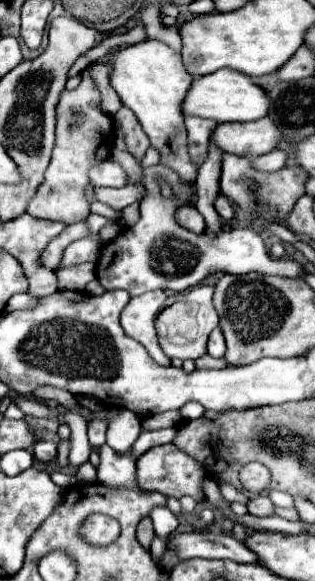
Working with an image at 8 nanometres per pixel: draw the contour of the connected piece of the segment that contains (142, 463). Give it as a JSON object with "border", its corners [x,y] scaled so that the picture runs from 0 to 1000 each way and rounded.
{"border":[[[517,764],[517,768],[479,771],[435,792],[435,833],[448,843],[467,843],[467,847],[498,843],[543,857],[575,857],[600,850],[632,864],[644,854],[638,823],[644,823],[644,809],[625,802],[625,795],[587,778],[575,778],[556,764]]]}

